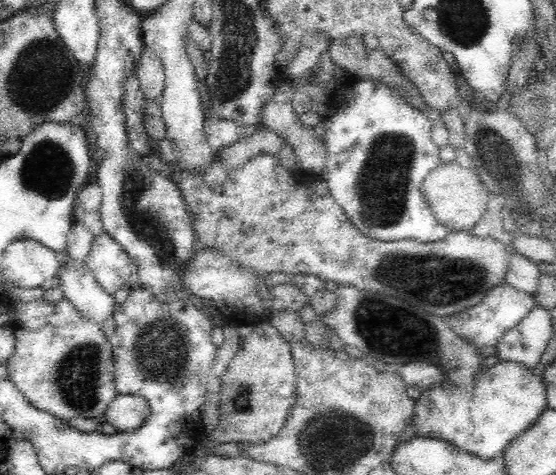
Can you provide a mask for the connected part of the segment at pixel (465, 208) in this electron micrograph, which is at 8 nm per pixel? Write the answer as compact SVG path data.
M456 160L439 164L433 168L422 183L421 191L437 222L451 231L471 231L486 211L491 194L480 180L479 174L463 167Z

